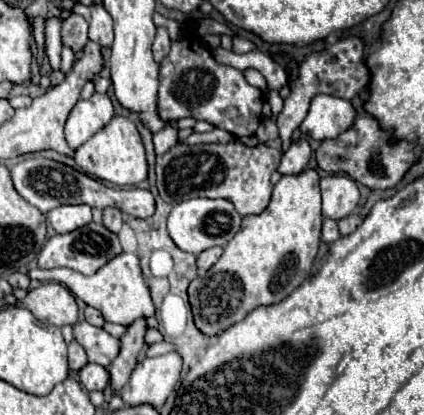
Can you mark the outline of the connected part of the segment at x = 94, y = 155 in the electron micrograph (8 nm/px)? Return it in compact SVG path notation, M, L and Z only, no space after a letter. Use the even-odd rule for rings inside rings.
M113 116L111 122L103 130L99 130L93 138L89 138L83 146L79 146L75 150L73 160L89 176L99 178L99 180L107 180L117 186L135 186L147 178L145 148L141 144L139 132L137 132L133 120L123 118L123 116Z

